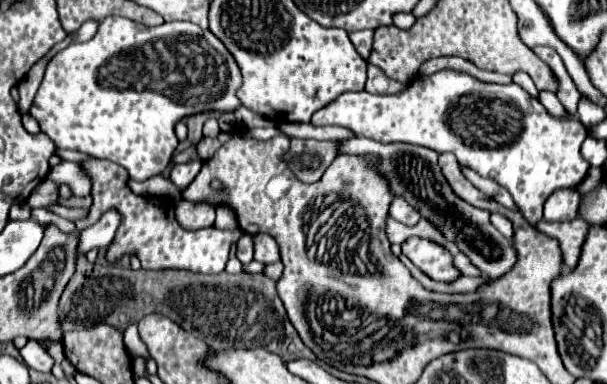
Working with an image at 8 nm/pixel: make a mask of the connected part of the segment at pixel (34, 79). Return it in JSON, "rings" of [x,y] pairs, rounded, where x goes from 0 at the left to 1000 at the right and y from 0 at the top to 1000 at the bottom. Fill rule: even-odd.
{"rings":[[[112,94],[105,109],[99,109],[99,115],[92,115],[71,151],[69,156],[63,156],[53,177],[49,177],[49,188],[43,193],[43,203],[30,219],[30,234],[33,234],[33,266],[30,266],[30,276],[33,276],[33,292],[40,297],[40,292],[46,292],[49,286],[49,276],[53,276],[53,260],[56,260],[56,245],[59,245],[59,234],[63,234],[63,224],[66,224],[66,214],[69,214],[69,198],[72,198],[72,177],[76,177],[79,161],[99,133],[102,133],[112,115],[115,115],[115,104],[119,104],[119,94]]]}

